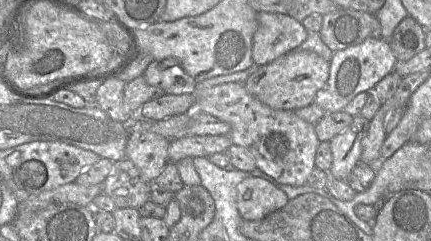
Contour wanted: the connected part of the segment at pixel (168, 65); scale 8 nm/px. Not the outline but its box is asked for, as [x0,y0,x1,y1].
[143,57,197,95]

